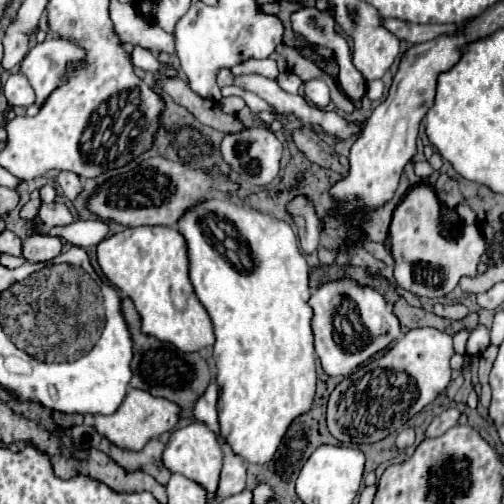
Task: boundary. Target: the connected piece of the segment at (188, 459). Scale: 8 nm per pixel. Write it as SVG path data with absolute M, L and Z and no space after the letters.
M190 423L188 427L176 429L162 453L162 461L166 465L166 469L170 469L172 473L180 473L188 479L192 479L194 483L198 483L204 491L208 501L214 501L218 497L218 479L220 479L220 469L222 469L222 451L218 445L216 435L204 425L204 423Z

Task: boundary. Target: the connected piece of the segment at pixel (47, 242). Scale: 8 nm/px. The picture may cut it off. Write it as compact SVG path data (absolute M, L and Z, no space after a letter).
M26 237L22 243L22 255L30 263L44 263L58 257L62 241L58 237Z

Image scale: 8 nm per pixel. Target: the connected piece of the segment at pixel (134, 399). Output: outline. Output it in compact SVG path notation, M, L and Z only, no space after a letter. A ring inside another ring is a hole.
M130 389L116 413L94 417L96 419L94 427L102 437L106 437L116 447L122 447L128 451L142 451L150 439L160 437L162 433L172 431L178 425L180 411L182 409L172 401L166 401L162 397L150 397L150 393L140 391L140 389Z

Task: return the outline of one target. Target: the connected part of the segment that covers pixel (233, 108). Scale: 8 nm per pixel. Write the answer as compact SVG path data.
M222 97L220 105L222 105L224 113L232 113L232 115L236 115L238 111L242 111L246 107L242 97Z

